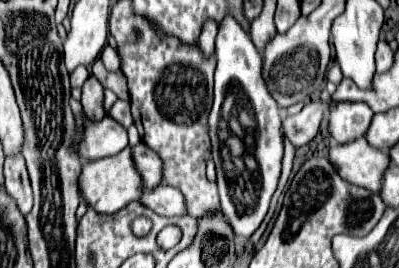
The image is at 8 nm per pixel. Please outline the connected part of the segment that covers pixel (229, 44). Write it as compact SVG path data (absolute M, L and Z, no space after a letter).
M225 16L223 24L219 26L215 48L215 100L209 114L209 136L217 166L219 198L223 214L227 216L235 234L249 238L263 222L281 174L283 132L279 106L263 82L261 54L233 16Z

